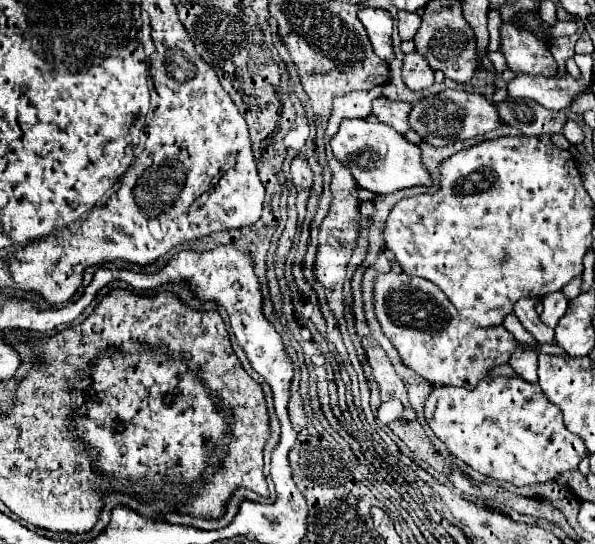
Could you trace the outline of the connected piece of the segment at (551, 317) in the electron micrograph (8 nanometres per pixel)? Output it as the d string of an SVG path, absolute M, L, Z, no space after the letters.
M562 290L548 294L546 298L542 298L544 312L540 314L540 320L544 320L550 328L554 328L554 326L558 324L558 320L562 318L562 314L566 312L568 302L570 302L570 300L564 296L564 292L562 292Z

